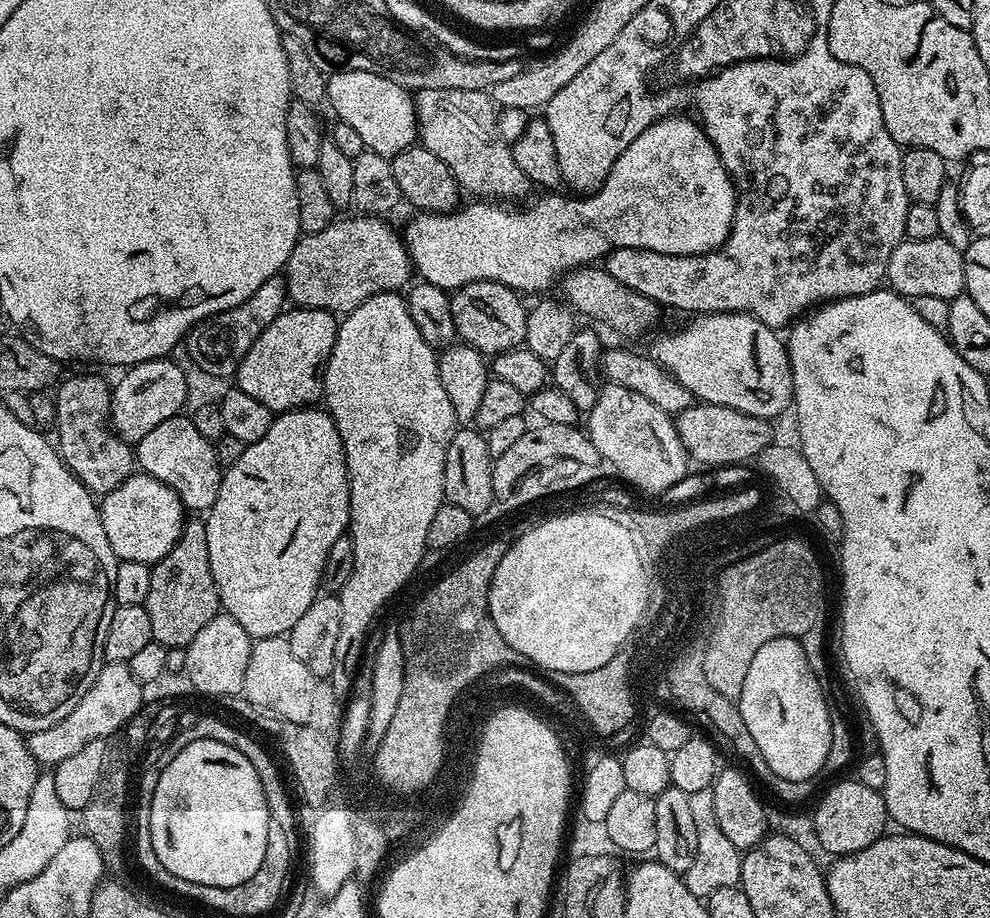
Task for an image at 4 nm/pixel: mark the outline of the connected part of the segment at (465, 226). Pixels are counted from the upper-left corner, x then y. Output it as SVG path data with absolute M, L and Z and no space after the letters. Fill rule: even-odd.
M688 114L669 115L658 122L654 122L622 150L622 154L616 156L614 166L610 174L605 178L603 186L595 192L577 198L575 195L556 196L560 194L540 194L533 204L528 204L524 212L520 206L509 206L504 202L472 202L465 203L451 212L429 212L427 210L416 214L416 217L402 228L404 245L408 248L408 257L412 260L412 267L418 273L419 279L425 284L433 284L445 290L455 290L466 286L470 282L482 282L493 280L502 286L512 288L515 292L527 294L527 292L544 292L552 283L573 272L576 268L595 265L603 261L616 248L645 248L654 250L658 254L674 254L675 256L701 256L707 252L715 252L726 242L726 238L732 232L732 223L736 213L736 187L733 184L732 176L723 165L718 150L712 144L711 139L704 132L704 129L693 117Z

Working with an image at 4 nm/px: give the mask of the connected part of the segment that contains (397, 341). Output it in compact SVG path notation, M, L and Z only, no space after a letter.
M399 291L383 292L377 296L372 296L339 321L334 350L330 354L328 365L324 371L322 400L326 405L326 411L332 415L332 421L338 426L338 434L342 438L342 446L346 454L346 466L348 467L348 489L350 490L348 528L354 546L354 570L350 570L350 579L346 581L346 586L342 586L342 590L338 594L342 606L342 615L340 629L338 630L338 643L334 645L334 666L330 677L330 683L332 683L334 691L348 694L351 693L352 683L356 681L358 670L365 659L364 639L368 636L368 627L371 626L372 619L379 614L380 607L415 574L420 559L423 558L424 552L426 553L428 548L426 530L430 530L430 521L433 520L434 514L438 514L440 505L445 503L444 467L446 466L446 450L450 450L450 438L454 438L458 427L454 418L454 406L450 406L450 398L446 395L446 389L442 387L442 378L438 374L437 349L431 348L426 342L426 338L422 338L422 334L418 334L418 326L414 326L414 318L410 318L407 299Z

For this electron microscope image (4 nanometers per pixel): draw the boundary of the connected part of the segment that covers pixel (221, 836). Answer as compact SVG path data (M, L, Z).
M194 742L176 764L162 774L160 789L154 792L153 841L160 860L168 863L179 876L198 878L203 885L229 888L254 878L254 870L262 866L270 835L268 803L258 782L254 766L234 746L222 742Z

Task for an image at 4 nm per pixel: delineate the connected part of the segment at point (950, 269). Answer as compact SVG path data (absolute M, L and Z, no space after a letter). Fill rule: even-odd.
M940 236L926 238L926 242L914 242L905 238L890 254L886 280L891 291L898 292L905 298L930 294L933 298L953 300L964 292L964 254L954 250L954 246L950 246L950 242Z

